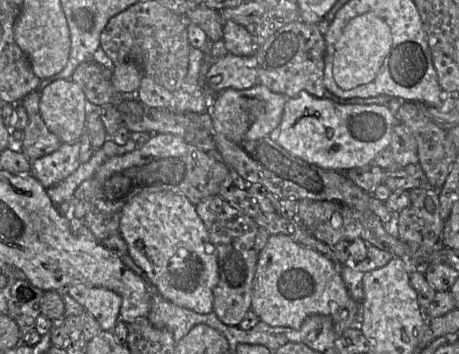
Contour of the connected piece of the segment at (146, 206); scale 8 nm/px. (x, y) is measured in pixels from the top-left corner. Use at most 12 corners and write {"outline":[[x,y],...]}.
{"outline":[[172,191],[122,208],[128,255],[166,300],[213,312],[216,250]]}

